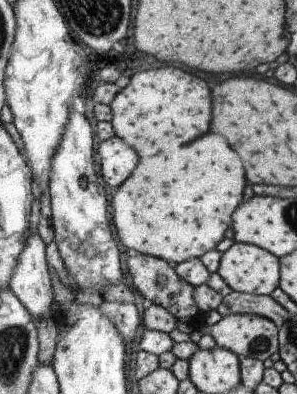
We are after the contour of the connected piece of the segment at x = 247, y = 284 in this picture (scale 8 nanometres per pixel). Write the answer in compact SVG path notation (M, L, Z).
M234 243L223 253L218 268L233 291L270 295L280 282L279 259L251 243Z

